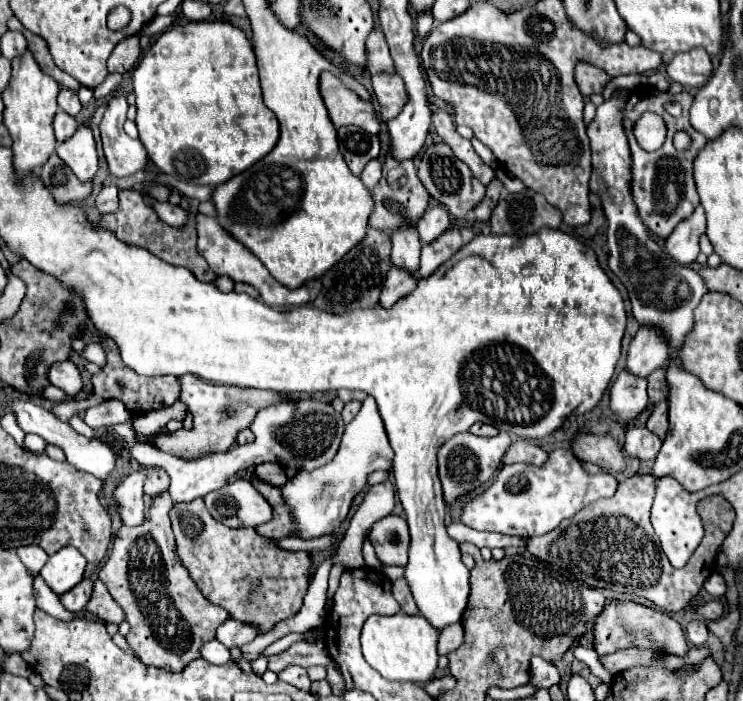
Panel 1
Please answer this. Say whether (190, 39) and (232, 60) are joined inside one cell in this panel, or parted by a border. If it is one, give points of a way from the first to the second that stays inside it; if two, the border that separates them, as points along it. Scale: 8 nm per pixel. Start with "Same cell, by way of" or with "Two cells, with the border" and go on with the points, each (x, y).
Same cell, by way of (215, 38)

